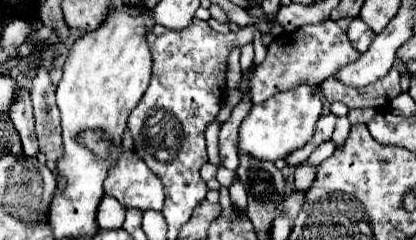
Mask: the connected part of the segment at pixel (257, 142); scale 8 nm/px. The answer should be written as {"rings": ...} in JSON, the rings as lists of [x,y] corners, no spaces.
{"rings":[[[298,86],[290,92],[278,92],[278,96],[254,104],[250,114],[244,118],[240,124],[240,134],[238,134],[238,148],[240,152],[248,152],[254,158],[262,160],[278,160],[288,156],[292,150],[300,148],[310,140],[314,134],[316,120],[320,118],[322,112],[322,102],[320,102],[320,92],[318,86]]]}

